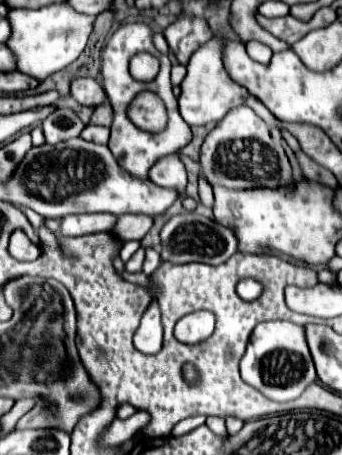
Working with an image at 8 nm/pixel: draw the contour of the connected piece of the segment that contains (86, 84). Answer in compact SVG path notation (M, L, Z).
M77 78L71 82L71 96L83 104L83 106L101 106L107 96L101 88L99 82L95 82L93 78Z

